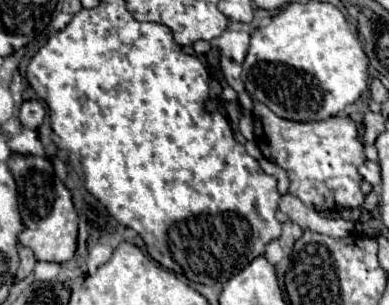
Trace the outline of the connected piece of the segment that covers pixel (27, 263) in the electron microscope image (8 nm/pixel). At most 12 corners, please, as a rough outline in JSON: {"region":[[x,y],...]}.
{"region":[[18,247],[20,267],[16,279],[24,279],[32,273],[36,265],[34,253],[24,247]]}

